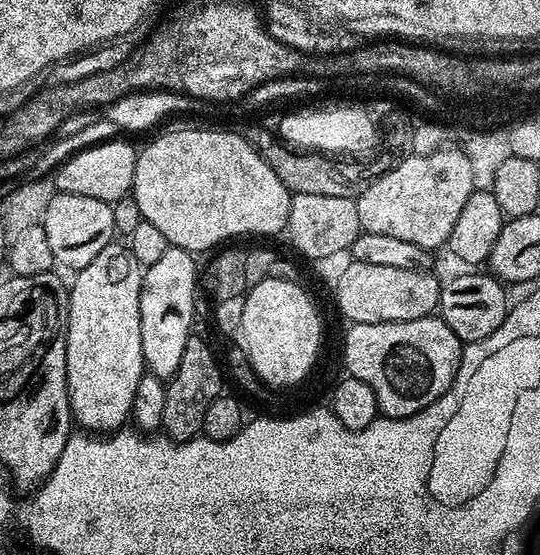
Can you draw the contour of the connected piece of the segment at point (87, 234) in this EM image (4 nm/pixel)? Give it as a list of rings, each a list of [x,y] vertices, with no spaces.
[[[54,193],[46,208],[42,225],[57,263],[61,267],[72,266],[73,271],[90,264],[90,260],[94,260],[94,256],[102,252],[102,248],[113,245],[117,237],[111,205],[102,200],[94,200],[94,196]]]

